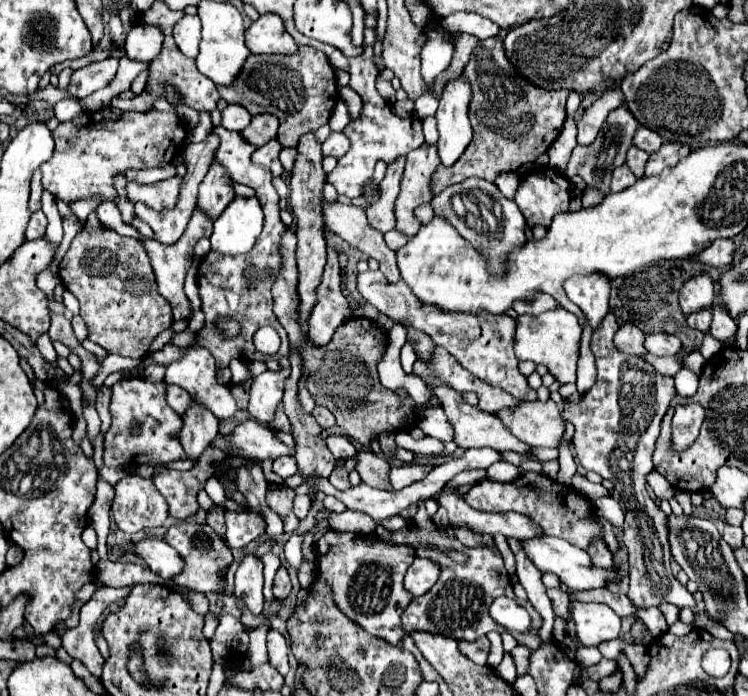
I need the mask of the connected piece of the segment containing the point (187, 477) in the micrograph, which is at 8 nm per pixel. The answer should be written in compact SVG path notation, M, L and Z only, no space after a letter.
M206 448L202 458L196 462L196 466L188 472L178 472L178 470L164 470L154 478L154 484L158 492L164 496L168 504L170 516L184 520L190 518L198 510L196 494L200 488L204 488L208 476L214 472L210 468L210 462L214 460L224 460L226 454L222 452L212 452L212 448Z

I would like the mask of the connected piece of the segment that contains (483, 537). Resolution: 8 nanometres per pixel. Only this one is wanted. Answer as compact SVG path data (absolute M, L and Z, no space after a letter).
M454 528L456 530L456 538L464 544L464 546L478 546L478 544L492 544L494 548L494 538L490 534L474 534L468 528Z

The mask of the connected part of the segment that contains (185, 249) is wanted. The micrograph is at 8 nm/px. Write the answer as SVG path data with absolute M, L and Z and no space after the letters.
M194 210L192 214L192 220L188 222L188 228L186 232L182 234L182 238L172 244L172 246L162 246L158 244L156 240L150 240L150 238L144 238L142 240L142 246L146 248L148 256L150 256L150 264L154 268L154 276L156 276L156 284L158 284L158 292L170 302L172 306L172 312L174 312L174 320L182 320L182 318L188 318L190 316L190 304L188 304L188 298L182 290L184 286L184 278L186 278L186 272L192 264L192 256L194 256L194 244L198 242L198 238L202 236L210 236L212 234L212 222L198 210Z

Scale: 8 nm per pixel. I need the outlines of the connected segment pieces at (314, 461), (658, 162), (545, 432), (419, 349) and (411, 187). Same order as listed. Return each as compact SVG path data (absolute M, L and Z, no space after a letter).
M290 348L290 380L286 382L286 392L284 392L282 404L284 404L286 416L290 418L292 434L294 434L294 442L296 442L296 446L294 446L296 454L294 454L294 458L296 458L296 462L298 462L298 470L304 474L304 482L308 482L312 476L330 476L330 472L334 470L334 462L336 462L336 460L334 460L334 456L330 456L330 450L326 448L326 442L324 442L322 436L320 436L322 428L314 422L314 416L308 416L308 414L302 412L302 408L300 408L300 404L298 404L298 400L296 400L300 374L302 374L302 370L300 370L300 356L298 356L296 350Z
M664 142L660 150L650 154L650 158L646 162L646 168L644 168L644 176L656 176L664 168L676 166L684 156L688 156L688 152L690 152L690 146L686 146L686 144Z
M552 400L520 402L514 410L500 410L498 418L502 418L502 424L530 448L556 448L564 434L564 418Z
M406 326L406 330L408 330L406 338L408 338L408 340L416 340L416 354L418 354L418 358L428 360L428 358L432 356L434 342L432 342L432 340L430 340L430 338L428 338L424 332L418 332L418 330L410 328L410 326Z
M422 144L420 148L408 154L406 170L402 176L402 190L396 200L396 228L404 234L414 236L420 230L420 222L414 216L414 208L420 204L428 204L432 200L430 194L430 178L434 170L440 166L436 144Z

